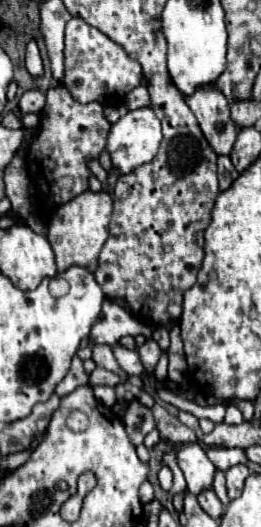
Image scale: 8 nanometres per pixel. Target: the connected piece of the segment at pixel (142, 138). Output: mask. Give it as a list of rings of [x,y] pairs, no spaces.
[[[141,107],[127,111],[117,123],[111,125],[107,135],[107,153],[111,155],[113,167],[117,167],[121,173],[131,173],[135,167],[149,163],[159,149],[163,135],[161,135],[161,121],[153,113],[151,107]]]

